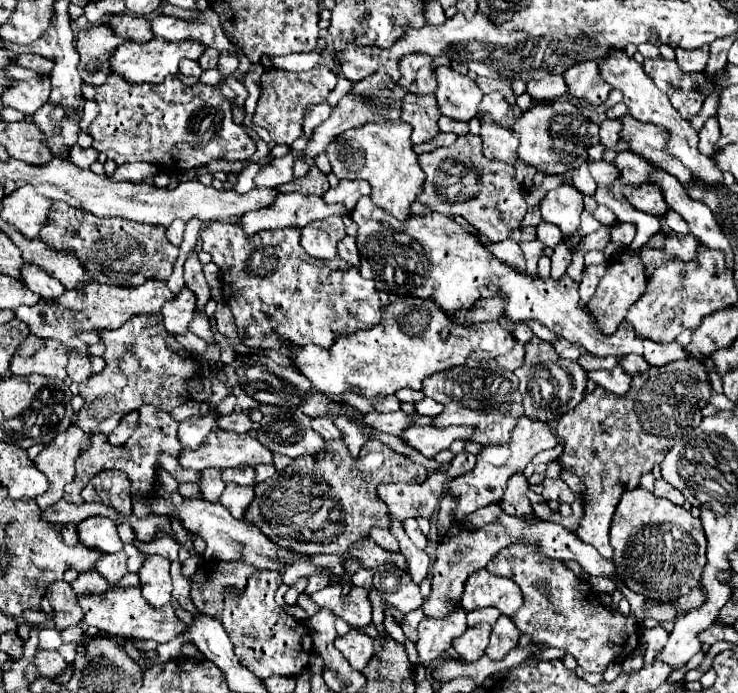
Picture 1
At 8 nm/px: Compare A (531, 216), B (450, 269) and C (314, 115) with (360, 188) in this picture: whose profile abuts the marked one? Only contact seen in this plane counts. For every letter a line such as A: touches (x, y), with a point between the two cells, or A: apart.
A: apart
B: touches (358, 200)
C: apart

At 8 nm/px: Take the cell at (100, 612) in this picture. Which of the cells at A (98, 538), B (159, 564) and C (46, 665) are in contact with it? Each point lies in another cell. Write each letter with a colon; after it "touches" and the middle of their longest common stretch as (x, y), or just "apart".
A: apart
B: touches (149, 602)
C: apart

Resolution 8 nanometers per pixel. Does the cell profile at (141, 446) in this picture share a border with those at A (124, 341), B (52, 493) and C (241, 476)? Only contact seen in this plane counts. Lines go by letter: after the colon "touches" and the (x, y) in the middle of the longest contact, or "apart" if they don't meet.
A: touches (154, 406)
B: touches (74, 466)
C: apart

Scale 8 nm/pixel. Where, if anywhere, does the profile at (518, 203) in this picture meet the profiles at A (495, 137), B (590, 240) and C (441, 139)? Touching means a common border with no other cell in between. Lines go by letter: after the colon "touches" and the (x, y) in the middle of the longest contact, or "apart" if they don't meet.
A: touches (491, 159)
B: apart
C: touches (439, 147)

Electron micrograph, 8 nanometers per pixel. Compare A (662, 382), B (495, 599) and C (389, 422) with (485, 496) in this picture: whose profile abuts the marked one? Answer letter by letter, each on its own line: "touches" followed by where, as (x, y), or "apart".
A: touches (555, 433)
B: apart
C: apart

